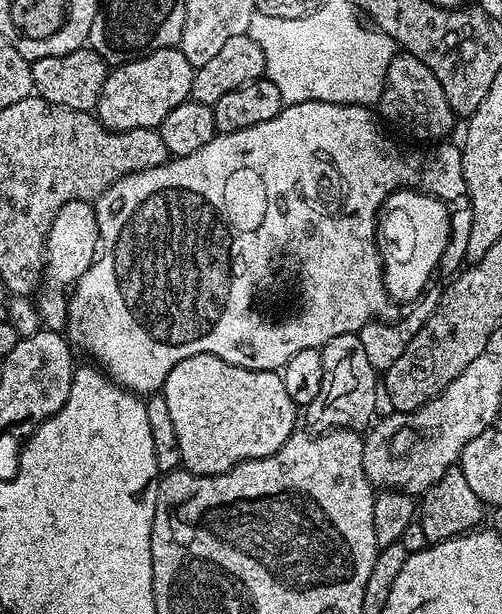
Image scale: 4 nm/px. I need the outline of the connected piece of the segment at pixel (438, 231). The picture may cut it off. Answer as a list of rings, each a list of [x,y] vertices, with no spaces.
[[[412,189],[395,191],[385,199],[378,214],[377,245],[388,284],[386,292],[394,302],[413,303],[424,294],[431,281],[429,267],[436,263],[447,232],[447,211],[441,211],[435,199],[420,199]]]

